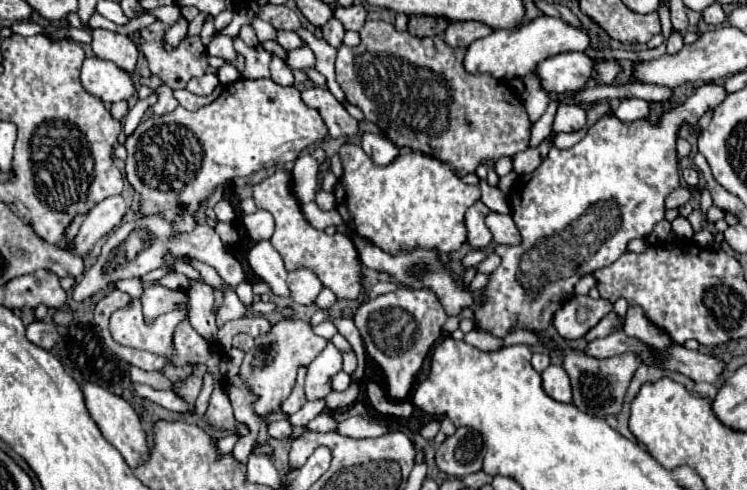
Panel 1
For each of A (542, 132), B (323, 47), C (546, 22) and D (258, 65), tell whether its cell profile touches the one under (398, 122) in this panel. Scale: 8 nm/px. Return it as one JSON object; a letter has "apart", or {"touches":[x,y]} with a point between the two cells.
{"A":{"touches":[529,135]},"B":{"touches":[342,88]},"C":{"touches":[480,73]},"D":"apart"}

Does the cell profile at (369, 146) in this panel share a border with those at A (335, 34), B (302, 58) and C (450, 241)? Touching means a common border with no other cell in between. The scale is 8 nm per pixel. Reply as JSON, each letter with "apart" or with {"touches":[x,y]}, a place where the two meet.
{"A":"apart","B":"apart","C":{"touches":[372,159]}}

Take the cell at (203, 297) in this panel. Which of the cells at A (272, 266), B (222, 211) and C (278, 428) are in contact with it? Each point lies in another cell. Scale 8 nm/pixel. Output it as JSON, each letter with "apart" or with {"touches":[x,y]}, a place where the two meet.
{"A":"apart","B":"apart","C":"apart"}

